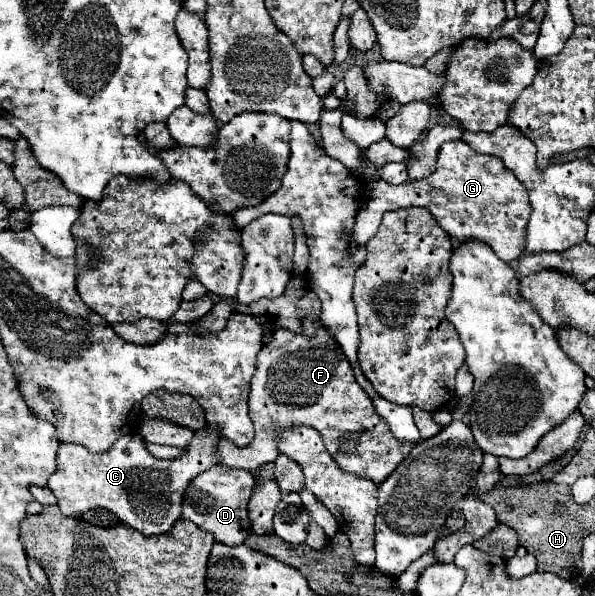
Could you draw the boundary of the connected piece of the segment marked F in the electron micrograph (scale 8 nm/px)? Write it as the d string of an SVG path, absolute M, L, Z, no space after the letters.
M319 326L315 336L311 338L305 336L303 332L291 332L285 328L279 328L273 332L271 340L261 348L257 356L257 372L251 380L251 394L249 394L249 416L255 424L253 442L247 448L235 448L235 444L219 440L217 442L219 464L231 466L231 468L245 468L253 472L257 466L265 462L273 462L279 456L277 442L283 430L289 430L291 426L311 426L321 434L331 458L335 458L341 470L347 470L359 478L367 478L375 484L381 484L413 448L413 444L401 442L391 434L383 418L375 412L369 396L357 384L343 350L327 334L323 326Z

